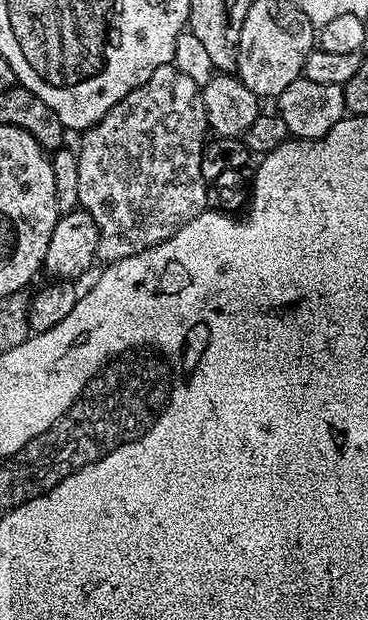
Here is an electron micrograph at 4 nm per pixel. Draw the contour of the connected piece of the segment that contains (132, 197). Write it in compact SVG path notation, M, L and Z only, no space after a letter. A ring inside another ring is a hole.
M171 64L156 68L156 72L152 72L152 76L147 82L140 84L132 92L128 92L128 96L124 96L124 100L117 102L99 122L85 131L81 138L82 143L79 144L78 148L76 147L79 172L78 206L88 211L96 220L98 225L98 258L101 261L104 260L103 263L119 262L128 256L136 256L148 248L158 246L176 232L180 232L180 228L184 228L184 224L188 224L188 220L200 216L203 210L207 209L206 190L208 190L208 183L204 180L200 168L202 148L208 138L206 109L204 108L202 91L196 84L196 80L184 76L184 72L180 72L177 66Z

